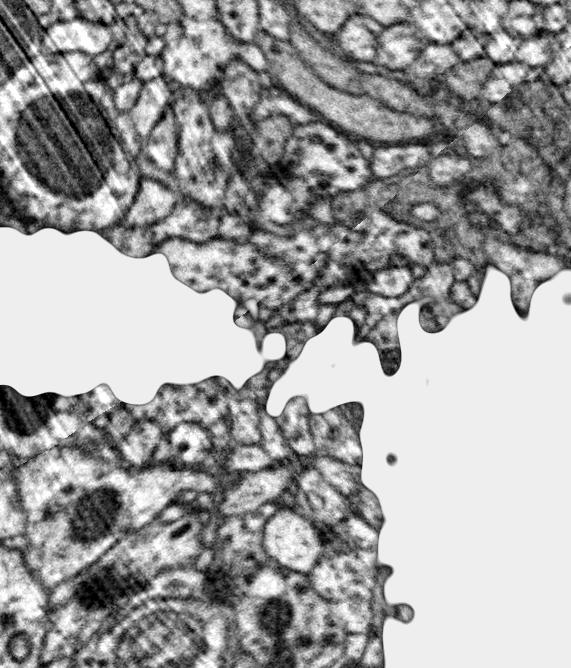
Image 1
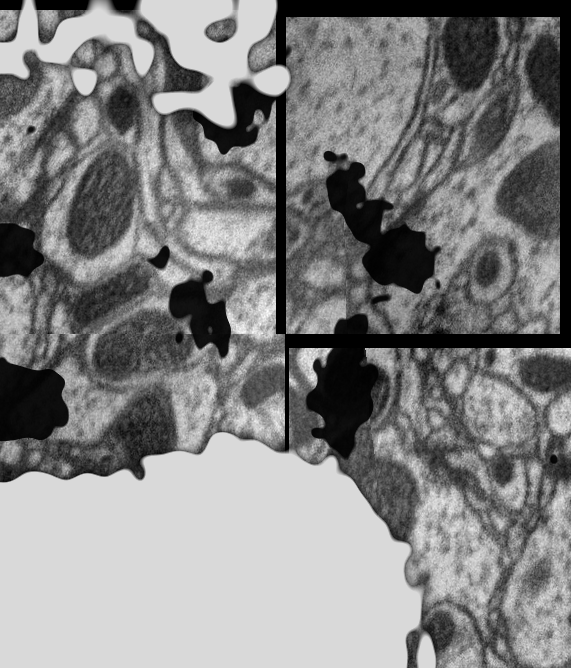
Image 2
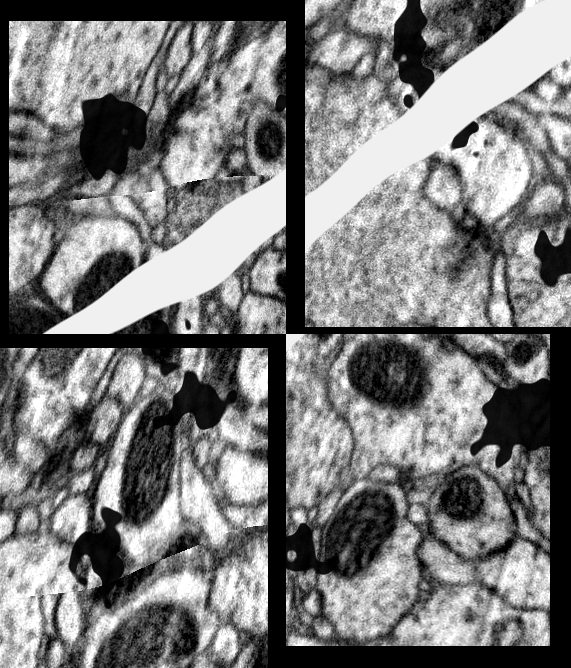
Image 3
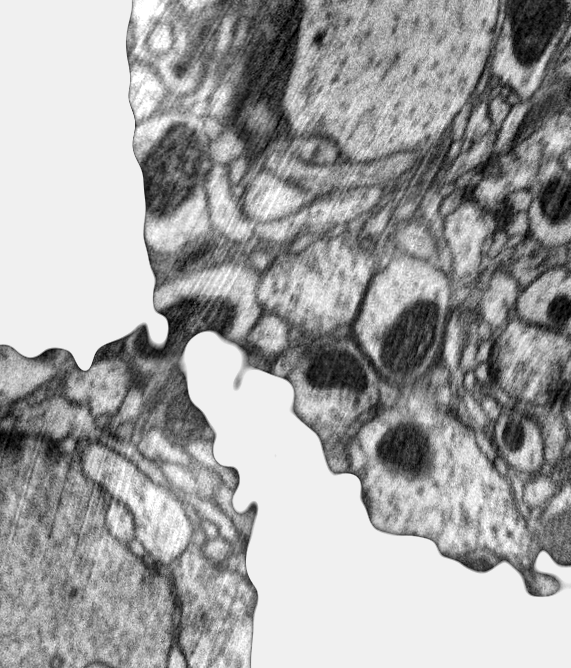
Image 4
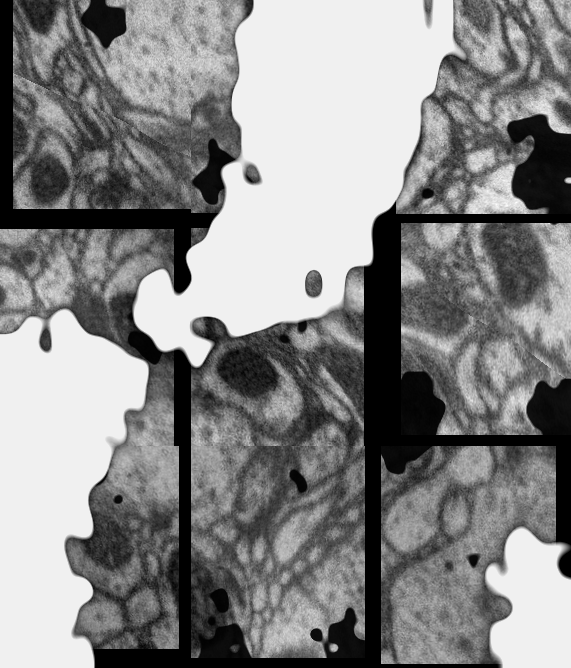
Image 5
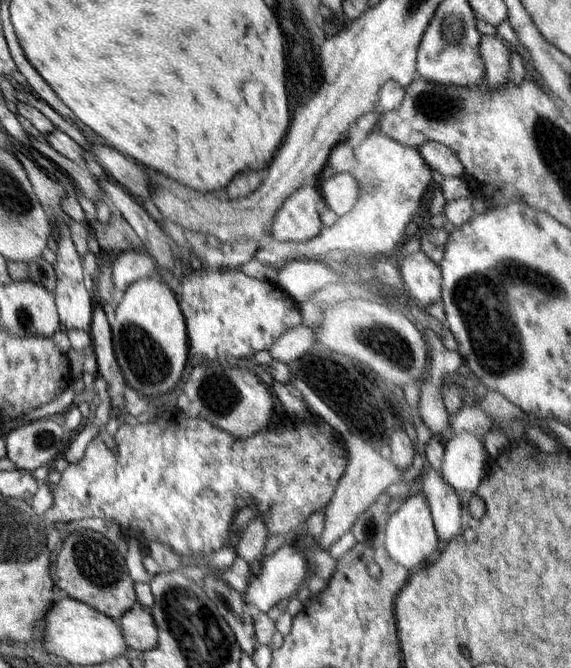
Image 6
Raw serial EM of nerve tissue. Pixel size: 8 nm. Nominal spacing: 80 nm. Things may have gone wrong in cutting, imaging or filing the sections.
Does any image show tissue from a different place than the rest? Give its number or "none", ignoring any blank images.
1

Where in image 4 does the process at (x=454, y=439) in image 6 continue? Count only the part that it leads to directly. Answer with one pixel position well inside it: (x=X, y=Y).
(x=162, y=529)

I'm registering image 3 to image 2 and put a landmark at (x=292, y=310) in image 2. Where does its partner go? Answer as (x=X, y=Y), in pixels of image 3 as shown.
(x=44, y=234)

